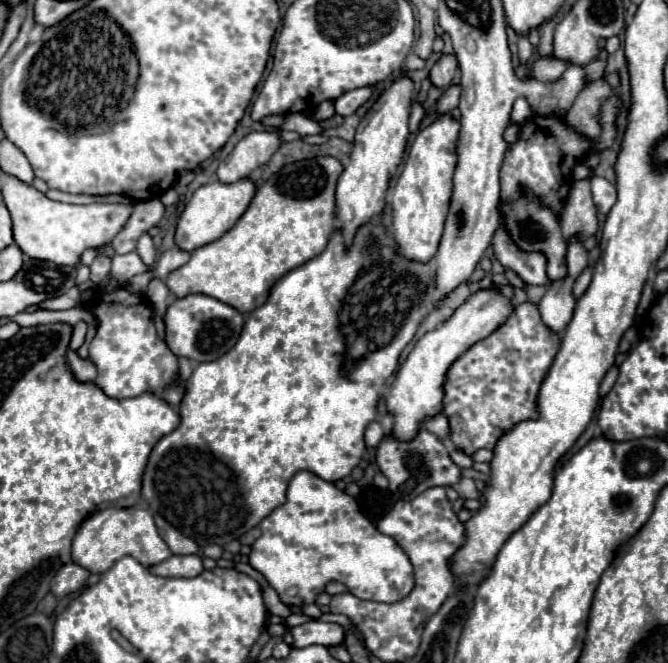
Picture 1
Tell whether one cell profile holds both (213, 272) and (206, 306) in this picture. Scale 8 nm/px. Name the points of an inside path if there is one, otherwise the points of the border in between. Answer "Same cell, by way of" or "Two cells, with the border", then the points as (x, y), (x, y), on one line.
Two cells, with the border (173, 298), (183, 298), (190, 294), (208, 295), (227, 305), (232, 305), (237, 311), (246, 316)

